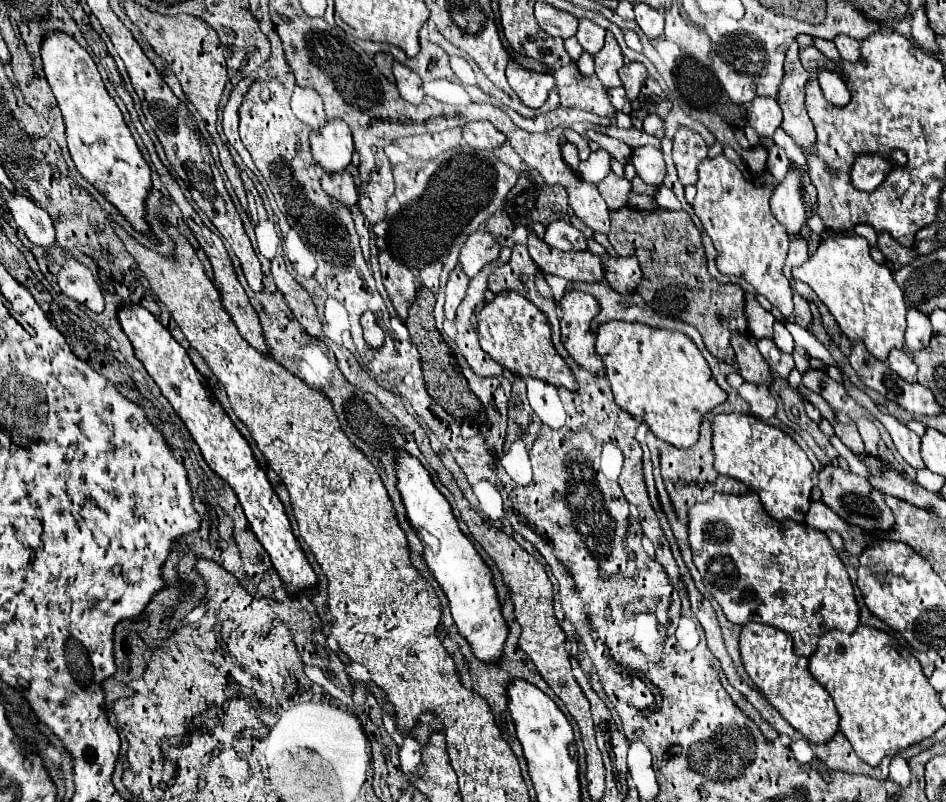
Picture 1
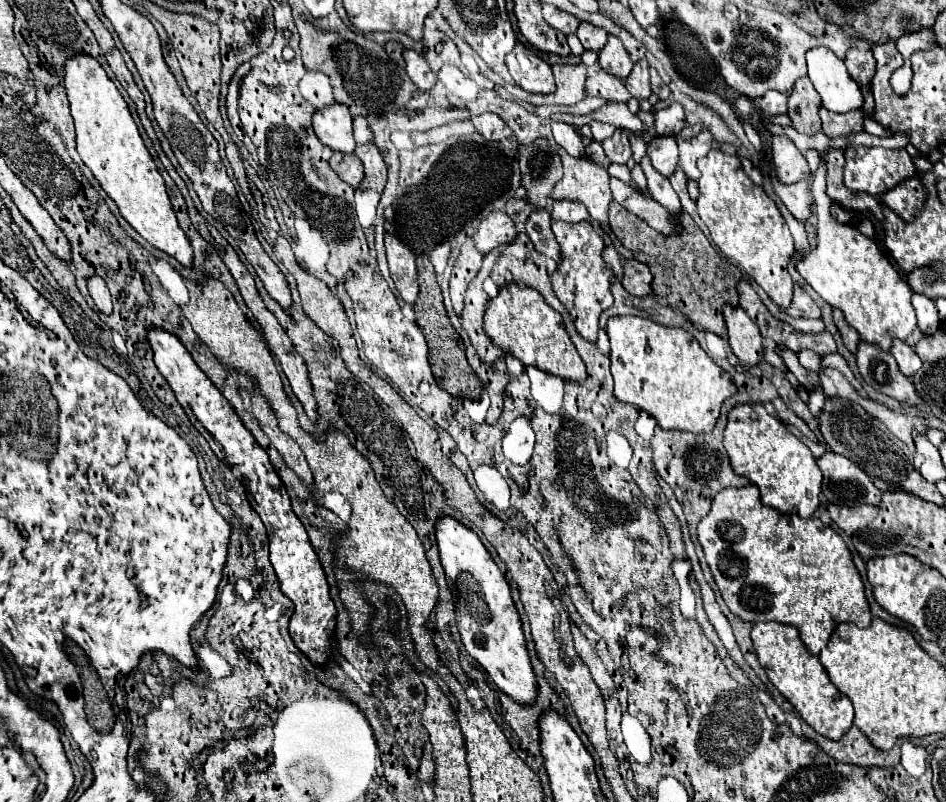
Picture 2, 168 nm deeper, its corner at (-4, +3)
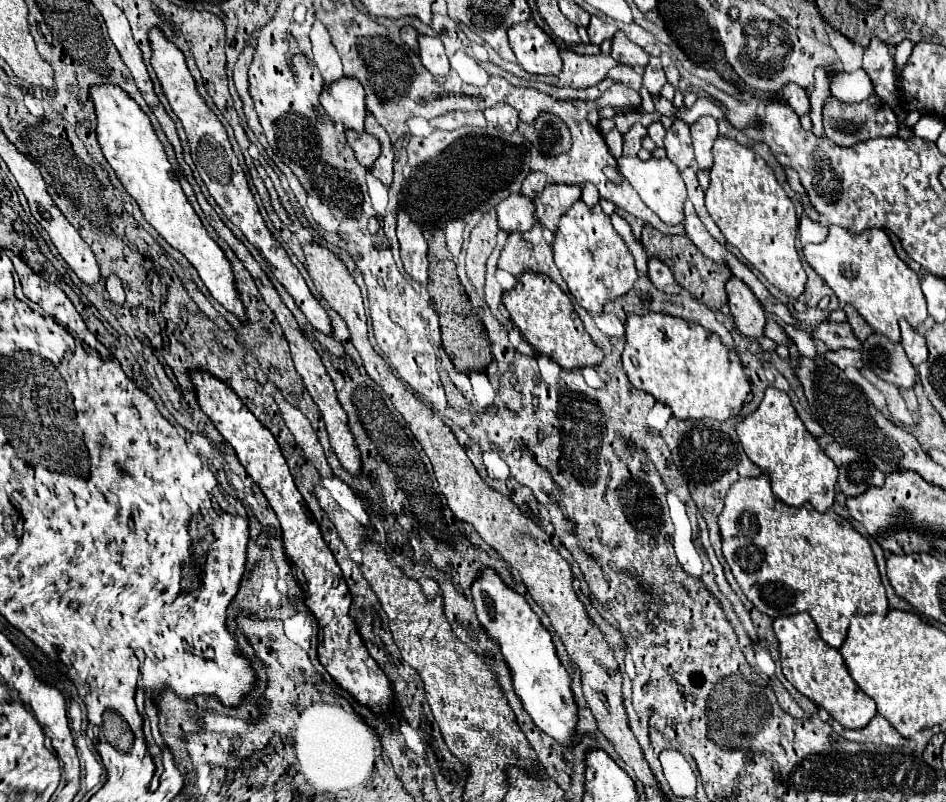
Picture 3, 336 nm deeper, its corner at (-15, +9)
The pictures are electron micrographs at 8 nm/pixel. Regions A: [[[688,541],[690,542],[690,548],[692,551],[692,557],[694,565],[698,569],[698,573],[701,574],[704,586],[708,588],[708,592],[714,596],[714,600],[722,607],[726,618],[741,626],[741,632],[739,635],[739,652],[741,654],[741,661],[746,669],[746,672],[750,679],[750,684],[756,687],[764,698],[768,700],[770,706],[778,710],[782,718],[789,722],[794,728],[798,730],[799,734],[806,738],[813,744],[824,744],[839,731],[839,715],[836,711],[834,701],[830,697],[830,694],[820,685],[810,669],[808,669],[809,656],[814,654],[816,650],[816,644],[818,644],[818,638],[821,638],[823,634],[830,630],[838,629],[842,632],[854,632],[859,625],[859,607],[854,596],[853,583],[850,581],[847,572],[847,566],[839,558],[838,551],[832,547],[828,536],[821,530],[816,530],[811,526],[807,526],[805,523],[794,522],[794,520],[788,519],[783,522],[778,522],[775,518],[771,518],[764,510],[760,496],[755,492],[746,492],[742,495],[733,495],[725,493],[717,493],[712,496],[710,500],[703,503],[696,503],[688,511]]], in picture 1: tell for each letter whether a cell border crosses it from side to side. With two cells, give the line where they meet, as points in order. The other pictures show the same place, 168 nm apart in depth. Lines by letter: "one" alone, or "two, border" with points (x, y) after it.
A: two, border (741, 626), (749, 622), (773, 625), (792, 638), (792, 648), (796, 654), (808, 658)

